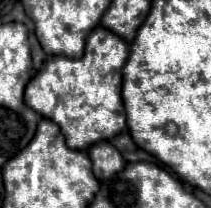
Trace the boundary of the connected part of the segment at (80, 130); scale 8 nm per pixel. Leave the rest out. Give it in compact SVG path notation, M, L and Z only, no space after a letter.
M97 27L87 39L85 55L81 59L51 57L51 61L47 61L47 67L29 81L25 103L61 127L69 149L81 151L99 141L109 141L125 129L121 71L127 55L129 45L121 37L105 27Z

